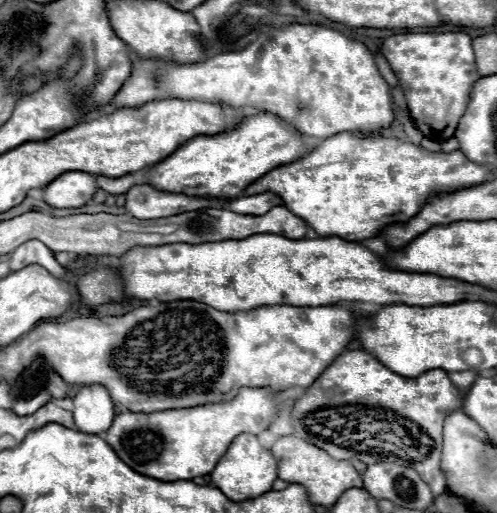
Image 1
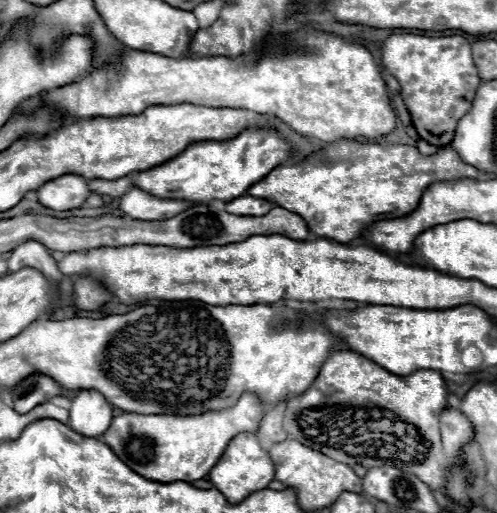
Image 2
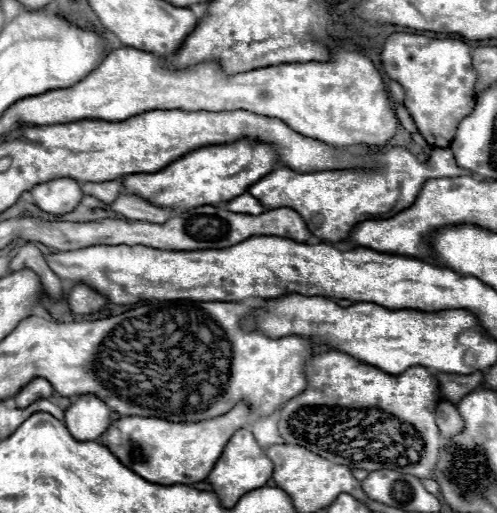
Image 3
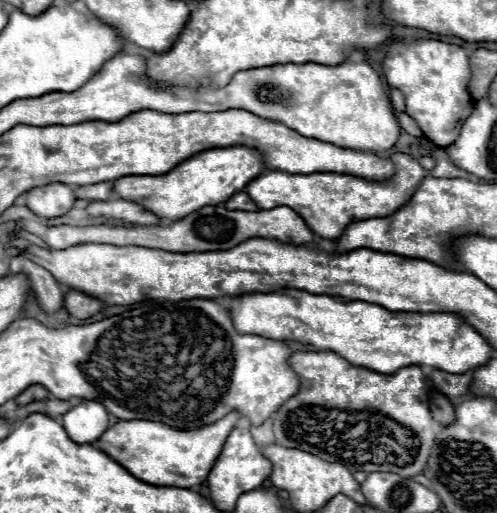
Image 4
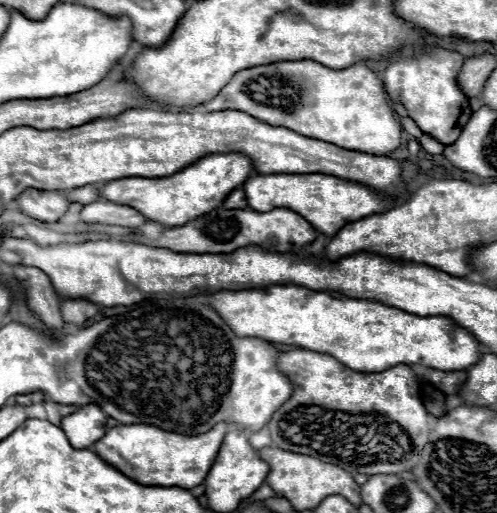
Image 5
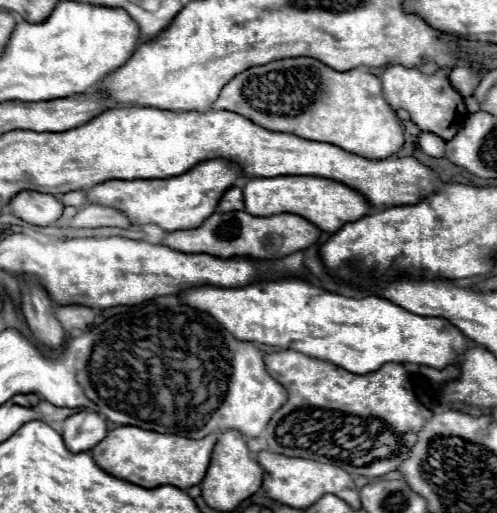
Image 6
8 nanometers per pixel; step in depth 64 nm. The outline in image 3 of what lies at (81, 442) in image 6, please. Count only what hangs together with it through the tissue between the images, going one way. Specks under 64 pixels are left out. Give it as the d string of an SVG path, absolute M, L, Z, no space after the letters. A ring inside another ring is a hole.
M82 394L66 410L66 428L76 440L96 440L110 426L110 408L94 394Z

